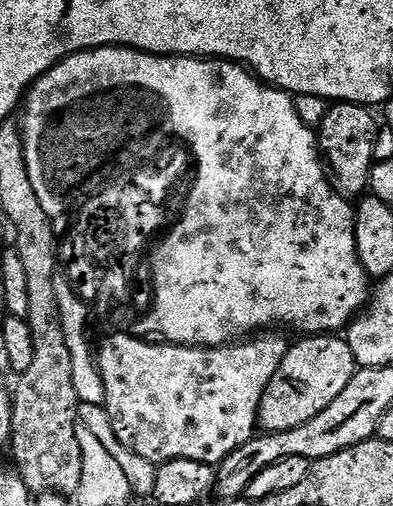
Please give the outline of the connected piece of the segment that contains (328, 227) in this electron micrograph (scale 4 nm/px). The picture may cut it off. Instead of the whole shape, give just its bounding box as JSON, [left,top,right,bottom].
[20,47,372,347]

